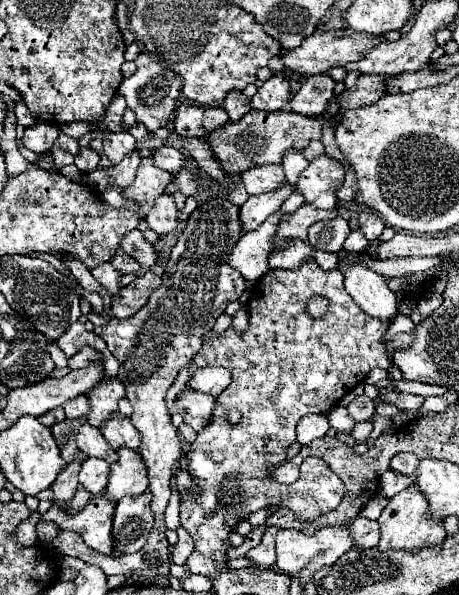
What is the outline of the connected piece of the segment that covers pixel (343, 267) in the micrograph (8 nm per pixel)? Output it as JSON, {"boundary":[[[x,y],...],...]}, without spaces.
{"boundary":[[[339,262],[339,270],[345,276],[345,290],[365,314],[383,322],[395,320],[397,296],[387,288],[383,276],[361,264],[347,262]]]}

